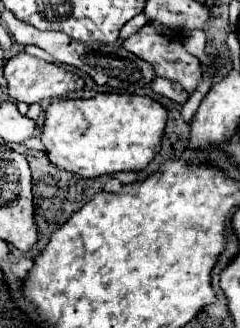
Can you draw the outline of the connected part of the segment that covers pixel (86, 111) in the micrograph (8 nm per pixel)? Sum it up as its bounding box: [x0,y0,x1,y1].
[41,93,165,179]

